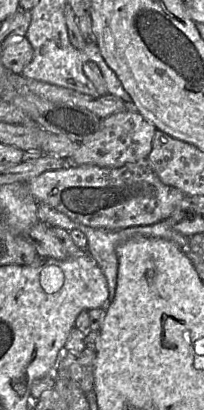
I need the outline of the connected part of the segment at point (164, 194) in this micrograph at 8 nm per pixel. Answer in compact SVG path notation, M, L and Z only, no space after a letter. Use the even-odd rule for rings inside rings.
M147 158L119 168L67 165L44 172L27 184L37 203L45 203L82 225L107 230L165 221L185 198L182 191L160 181Z

